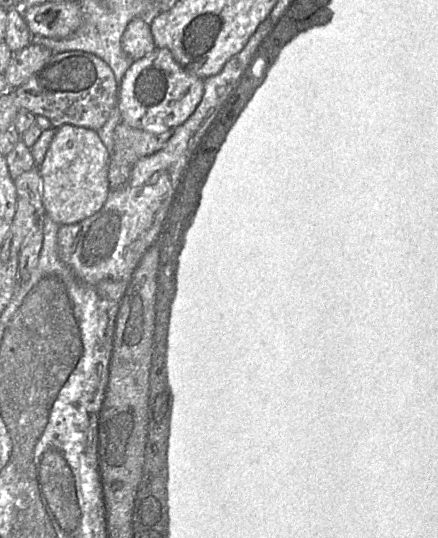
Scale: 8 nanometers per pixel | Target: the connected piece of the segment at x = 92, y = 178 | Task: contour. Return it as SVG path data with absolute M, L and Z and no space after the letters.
M63 125L57 128L38 172L46 214L58 225L80 222L104 205L109 194L110 155L97 131Z

